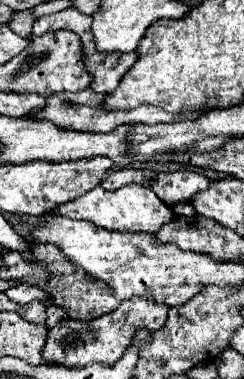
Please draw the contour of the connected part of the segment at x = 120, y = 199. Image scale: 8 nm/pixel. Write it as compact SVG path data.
M127 184L113 192L95 186L91 192L67 204L61 204L59 208L55 208L55 212L67 218L89 220L107 230L125 230L125 232L157 232L163 224L167 224L167 220L173 220L171 208L167 208L151 188L139 184Z

